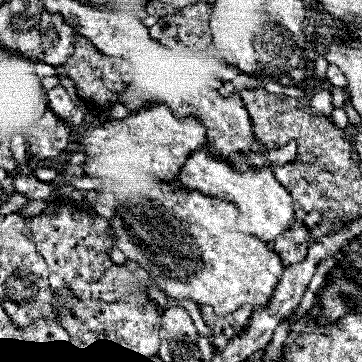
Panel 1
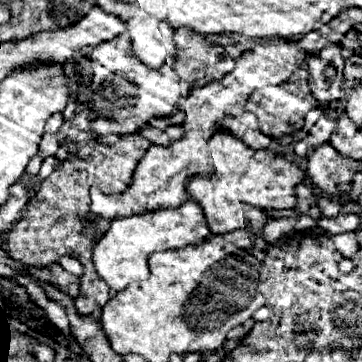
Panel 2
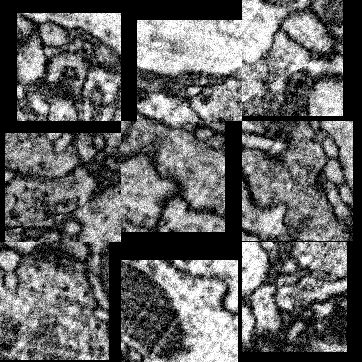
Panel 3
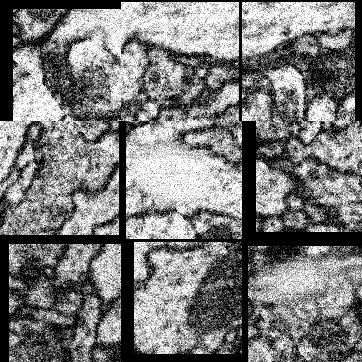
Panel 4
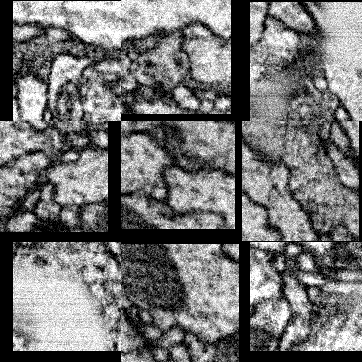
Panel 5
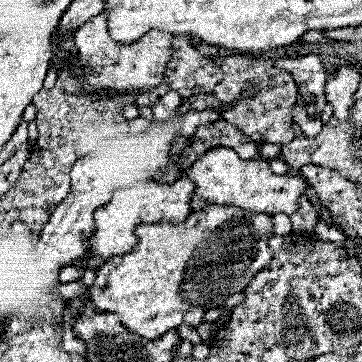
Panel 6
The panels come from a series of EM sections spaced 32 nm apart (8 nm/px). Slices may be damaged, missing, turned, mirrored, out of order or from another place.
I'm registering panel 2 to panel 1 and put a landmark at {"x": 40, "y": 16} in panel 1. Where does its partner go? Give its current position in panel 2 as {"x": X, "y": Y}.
{"x": 342, "y": 49}

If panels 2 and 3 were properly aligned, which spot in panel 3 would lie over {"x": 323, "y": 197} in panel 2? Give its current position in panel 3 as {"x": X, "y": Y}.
{"x": 56, "y": 230}

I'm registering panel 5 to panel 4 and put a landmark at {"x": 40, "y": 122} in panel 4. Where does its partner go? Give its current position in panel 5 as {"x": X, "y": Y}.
{"x": 336, "y": 104}

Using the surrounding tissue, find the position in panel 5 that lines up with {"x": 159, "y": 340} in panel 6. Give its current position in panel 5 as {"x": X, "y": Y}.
{"x": 199, "y": 342}

